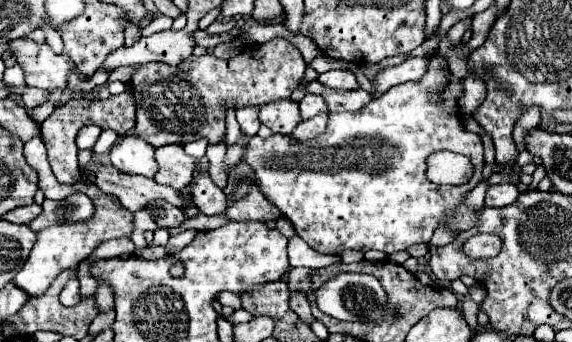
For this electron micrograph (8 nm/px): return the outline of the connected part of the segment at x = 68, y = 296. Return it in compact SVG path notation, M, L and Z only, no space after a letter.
M74 271L72 279L66 283L66 287L60 293L60 301L64 307L74 307L78 303L78 295L80 295L80 281L78 281L76 271Z

